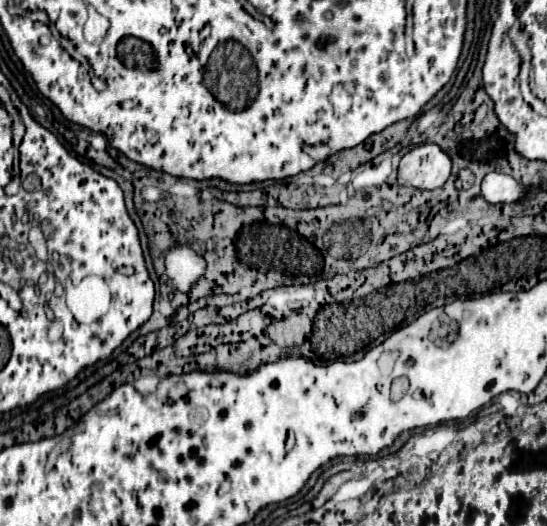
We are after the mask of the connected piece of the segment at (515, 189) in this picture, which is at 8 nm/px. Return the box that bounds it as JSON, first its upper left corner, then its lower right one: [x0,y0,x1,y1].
[482,171,530,205]

